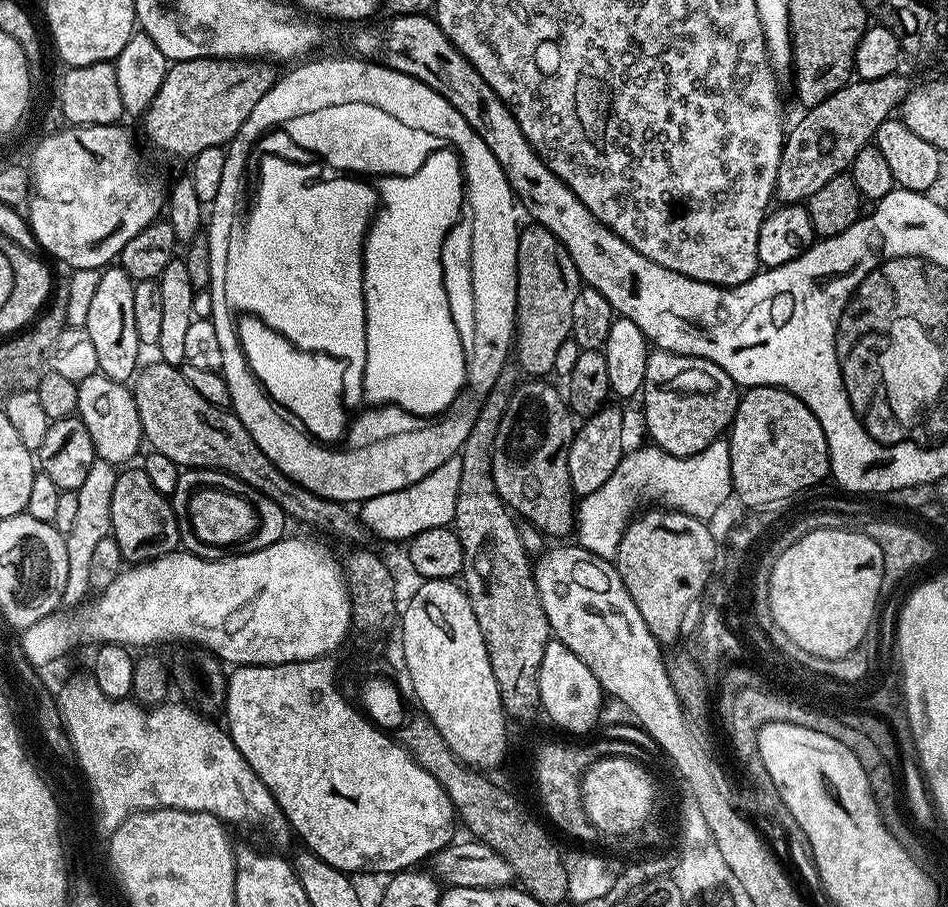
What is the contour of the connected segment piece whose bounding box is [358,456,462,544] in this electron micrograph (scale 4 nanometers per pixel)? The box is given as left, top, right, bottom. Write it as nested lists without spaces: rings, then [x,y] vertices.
[[[460,456],[442,462],[433,473],[421,481],[402,490],[391,491],[390,494],[380,494],[375,498],[363,501],[358,509],[358,517],[362,525],[371,535],[376,535],[389,543],[411,540],[422,530],[447,527],[453,523],[455,506],[462,475],[462,460]]]

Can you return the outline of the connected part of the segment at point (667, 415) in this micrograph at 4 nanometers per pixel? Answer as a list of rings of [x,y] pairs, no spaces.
[[[652,350],[646,362],[643,400],[649,441],[672,456],[693,456],[729,431],[736,416],[738,385],[722,366],[700,356]]]

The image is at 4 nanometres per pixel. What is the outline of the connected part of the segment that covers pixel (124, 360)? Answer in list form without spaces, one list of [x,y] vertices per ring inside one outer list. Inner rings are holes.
[[[109,266],[101,271],[98,290],[91,299],[83,328],[94,341],[94,351],[98,358],[99,373],[114,382],[122,384],[131,381],[138,372],[138,350],[140,339],[134,326],[134,290],[136,285],[119,266]]]

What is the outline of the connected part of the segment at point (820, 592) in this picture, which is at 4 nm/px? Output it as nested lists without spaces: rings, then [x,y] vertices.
[[[818,529],[813,533],[806,535],[804,538],[790,546],[782,557],[773,566],[773,573],[770,574],[769,580],[769,604],[770,614],[777,626],[782,628],[783,633],[790,638],[795,645],[809,651],[810,654],[822,659],[840,659],[844,655],[850,654],[855,647],[865,643],[864,635],[872,628],[872,619],[876,616],[876,603],[880,600],[880,587],[886,584],[884,574],[884,559],[882,550],[876,540],[872,540],[866,534],[858,534],[850,529]]]

